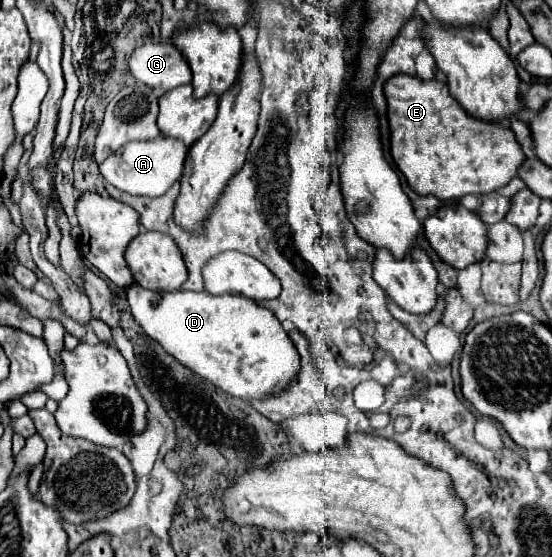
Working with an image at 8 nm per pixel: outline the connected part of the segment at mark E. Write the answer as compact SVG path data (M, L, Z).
M395 75L395 79L387 79L383 85L383 93L387 99L387 119L389 119L389 151L399 167L399 171L407 177L409 187L417 195L435 195L441 201L459 199L463 195L485 195L495 191L497 187L507 185L515 175L519 165L525 161L525 155L515 141L515 133L501 123L485 123L475 117L469 117L461 111L459 103L451 97L447 83L437 79L425 81L413 75Z

